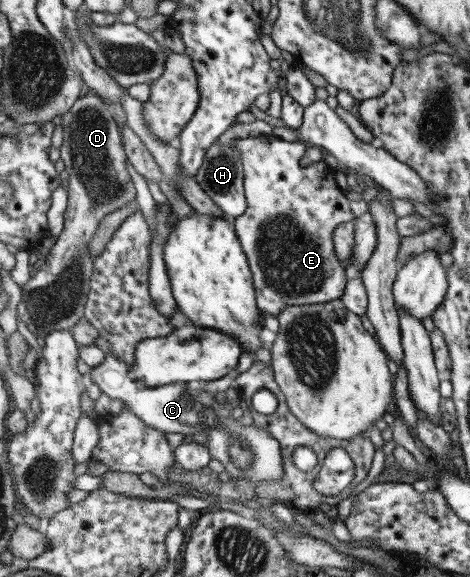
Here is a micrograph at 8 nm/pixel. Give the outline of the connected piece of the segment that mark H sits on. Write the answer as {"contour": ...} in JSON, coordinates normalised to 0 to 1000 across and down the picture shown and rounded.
{"contour":[[[462,243],[445,255],[432,286],[428,286],[428,293],[423,293],[423,300],[417,305],[419,317],[432,324],[432,329],[457,348],[457,354],[489,378],[504,378],[526,364],[528,350],[519,308],[517,269],[513,269],[513,262],[500,255],[496,244],[479,250],[470,243]]]}

